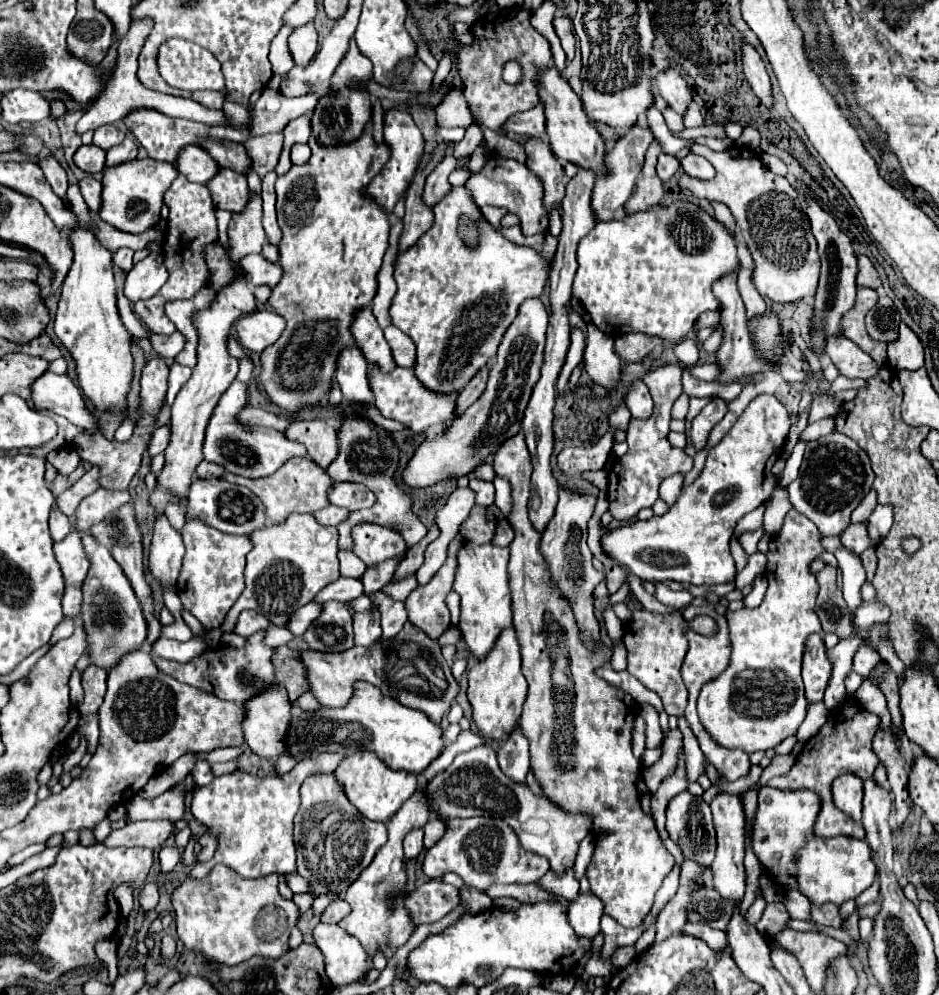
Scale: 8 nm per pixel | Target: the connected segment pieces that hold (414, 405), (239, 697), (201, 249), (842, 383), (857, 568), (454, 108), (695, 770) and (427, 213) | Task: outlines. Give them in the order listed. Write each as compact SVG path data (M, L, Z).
M396 368L390 374L382 374L378 370L370 372L370 386L374 392L374 404L382 412L382 416L398 420L414 434L424 434L432 426L442 426L450 420L454 420L454 408L458 400L458 392L430 392L416 376L414 370L408 368Z
M264 632L254 634L248 640L246 648L226 648L226 646L220 646L218 650L214 650L210 654L196 656L188 664L176 664L176 662L170 662L170 660L158 660L156 668L166 672L168 676L176 678L178 682L186 682L190 686L196 686L196 688L200 688L204 692L210 692L210 694L222 698L222 700L230 700L230 702L242 704L248 698L252 698L254 694L258 694L262 688L266 688L268 684L276 682L274 666L270 662L272 648L262 644L262 634Z
M182 174L174 180L174 184L164 194L164 204L170 208L168 216L168 236L164 244L164 264L168 268L168 280L156 292L156 296L148 302L136 302L134 312L142 324L146 324L154 334L174 334L176 326L166 318L164 304L170 300L194 298L202 288L210 284L210 268L206 264L206 246L218 240L218 226L214 216L214 204L204 184L188 182Z
M839 375L832 383L833 393L839 389L860 389L866 386L866 381L862 379L848 379L845 376Z
M838 550L836 552L836 558L838 558L838 566L844 574L844 600L850 608L850 614L854 618L854 610L858 608L858 604L862 602L862 596L860 596L860 586L864 584L866 580L866 574L864 574L864 568L862 568L862 562L858 556L854 556L850 550Z
M450 90L442 104L438 106L438 112L436 112L436 126L441 129L444 126L462 126L462 128L468 128L472 124L472 114L468 110L468 104L462 96L460 90Z
M684 716L678 718L678 728L682 730L684 734L684 756L686 756L686 778L688 782L696 782L704 772L706 772L706 766L704 766L704 754L698 746L698 740L694 736L694 732L690 732L690 724Z
M440 144L434 148L432 162L414 176L414 180L412 180L414 184L410 184L410 188L406 192L406 214L404 214L404 232L400 236L400 252L410 248L412 244L416 244L416 240L426 230L430 230L430 224L434 224L434 214L422 200L422 188L424 188L424 180L430 174L430 170L446 156L444 148L446 148L446 144Z

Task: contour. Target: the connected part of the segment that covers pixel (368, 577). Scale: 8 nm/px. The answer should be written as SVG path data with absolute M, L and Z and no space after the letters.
M388 559L386 562L367 567L362 577L364 594L369 595L370 593L380 591L384 584L391 581L396 568L403 559Z

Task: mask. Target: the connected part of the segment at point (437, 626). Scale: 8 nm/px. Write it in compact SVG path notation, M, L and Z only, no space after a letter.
M456 536L448 546L448 558L444 566L434 574L434 578L426 586L418 586L406 598L408 620L426 632L432 640L438 640L442 632L450 628L450 612L446 608L446 596L452 592L458 552L466 544L464 536Z

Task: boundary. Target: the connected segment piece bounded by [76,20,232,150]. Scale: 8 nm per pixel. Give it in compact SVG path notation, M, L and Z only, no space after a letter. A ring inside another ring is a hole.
M138 20L138 22L132 22L126 38L120 42L118 46L118 60L116 60L116 66L106 82L106 88L104 92L98 96L98 100L92 104L92 108L80 118L76 130L82 134L86 130L94 130L94 144L100 146L102 150L110 150L112 146L120 144L124 140L124 132L114 126L114 122L120 122L124 120L130 112L134 110L158 110L170 118L184 118L184 120L192 120L192 122L200 122L200 124L206 124L206 126L230 126L232 120L226 116L224 110L214 110L214 108L206 108L190 98L180 98L180 96L170 96L170 94L162 94L162 92L154 92L154 90L148 90L144 88L138 78L136 78L136 70L138 70L138 54L140 54L140 48L144 44L144 38L148 36L152 28L152 20Z

